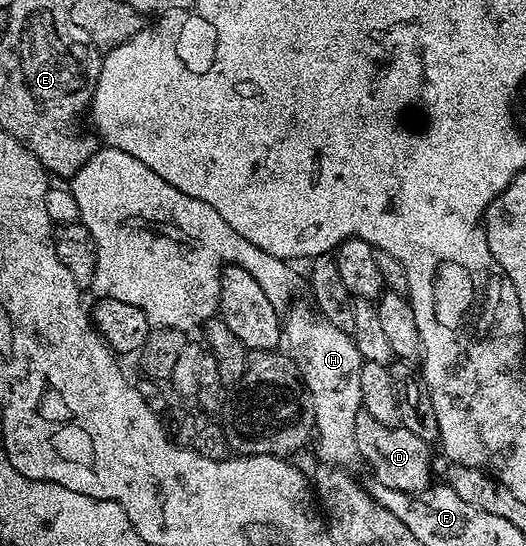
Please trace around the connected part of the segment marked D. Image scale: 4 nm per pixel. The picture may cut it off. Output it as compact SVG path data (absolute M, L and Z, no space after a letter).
M362 409L355 418L355 441L357 454L373 466L376 482L391 489L406 491L411 496L428 492L431 486L429 478L433 475L433 459L429 456L430 444L424 443L415 433L406 427L388 427L375 421L371 413Z

